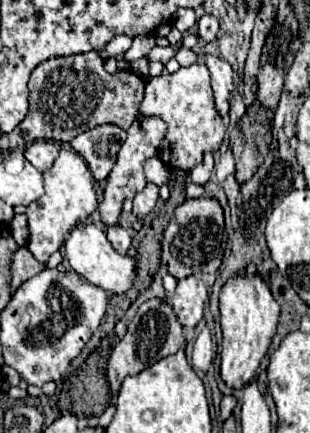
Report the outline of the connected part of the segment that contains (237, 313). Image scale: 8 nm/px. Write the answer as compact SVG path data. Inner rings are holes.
M241 271L241 275L231 275L227 283L221 287L219 315L223 333L221 379L233 389L241 389L257 375L259 363L271 345L279 321L279 303L273 299L269 285L261 279L261 275L249 275Z

